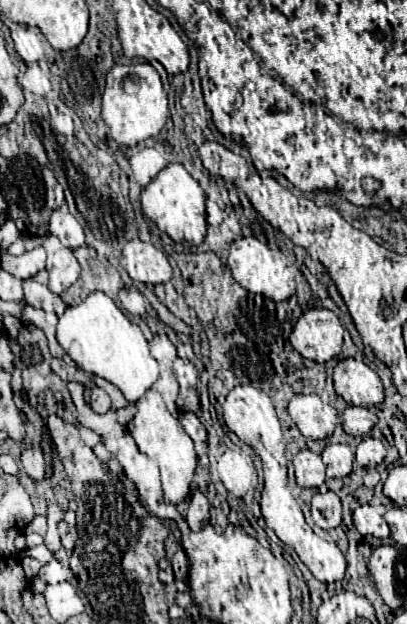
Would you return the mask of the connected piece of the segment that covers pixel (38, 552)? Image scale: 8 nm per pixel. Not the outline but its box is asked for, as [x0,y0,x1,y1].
[23,545,53,563]

